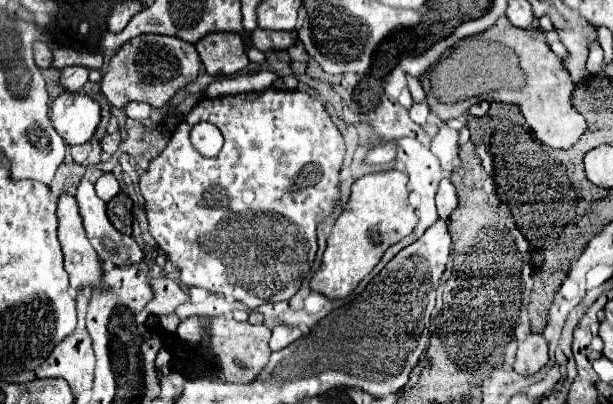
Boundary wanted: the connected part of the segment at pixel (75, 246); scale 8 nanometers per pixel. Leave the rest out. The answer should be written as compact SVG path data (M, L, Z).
M62 193L58 199L58 239L64 251L64 269L68 271L69 284L74 289L84 285L98 285L100 259L86 239L82 219L78 215L78 203L72 195Z

